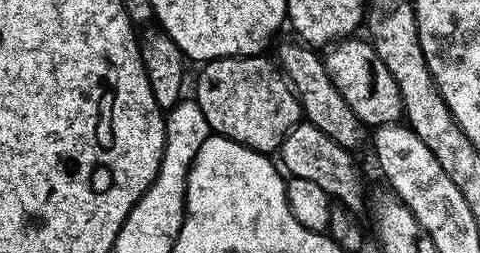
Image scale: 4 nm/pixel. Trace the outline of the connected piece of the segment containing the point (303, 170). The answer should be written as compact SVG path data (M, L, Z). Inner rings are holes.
M299 121L286 135L280 148L281 166L293 177L304 177L304 181L312 181L320 185L335 200L341 201L347 208L354 209L358 198L362 195L362 183L358 180L358 171L353 167L354 159L347 148L340 146L328 133L316 129L308 121Z

